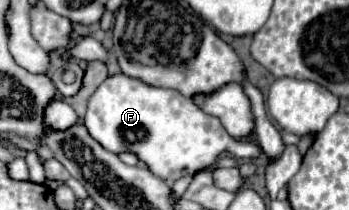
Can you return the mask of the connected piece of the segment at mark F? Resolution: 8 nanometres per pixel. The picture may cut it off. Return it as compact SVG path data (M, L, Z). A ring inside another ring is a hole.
M123 73L107 77L105 83L101 83L89 97L85 127L107 151L135 153L151 173L169 183L213 165L225 151L233 153L235 159L251 157L249 143L235 141L223 129L221 121L203 113L193 99L183 97L173 89L147 85L141 79L133 79Z

